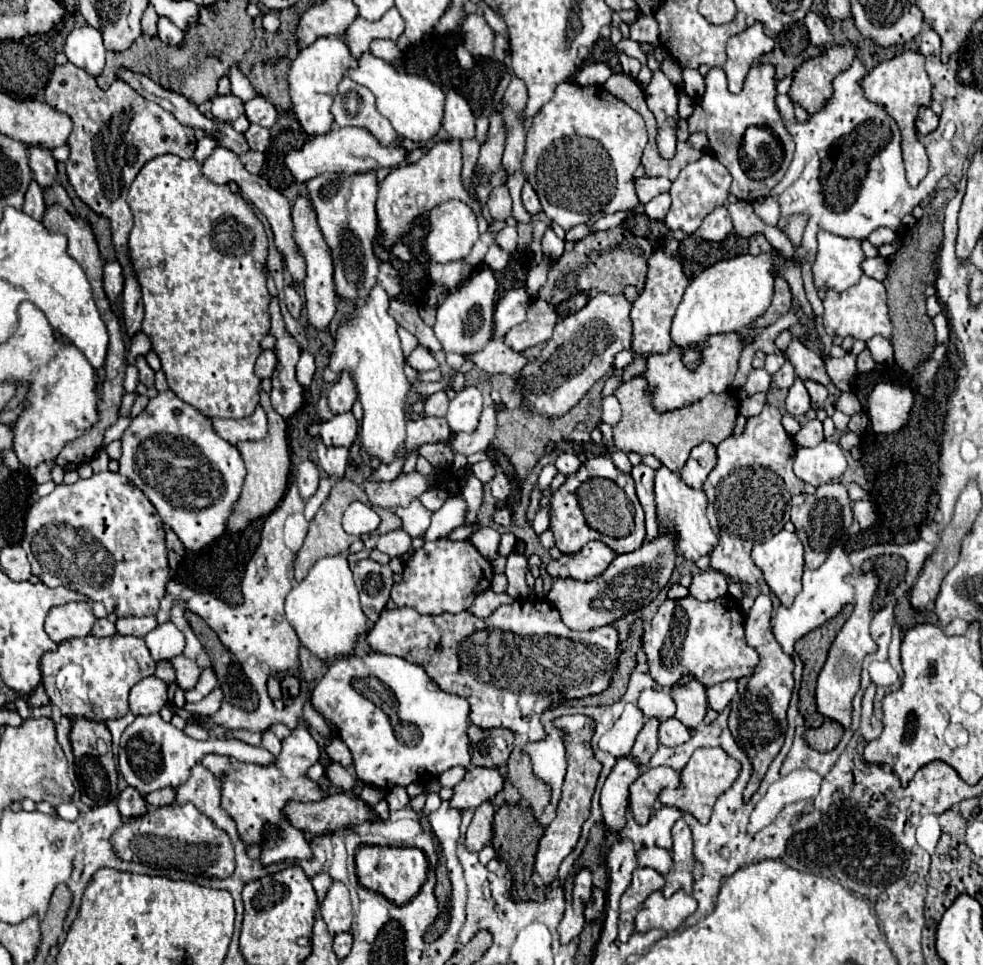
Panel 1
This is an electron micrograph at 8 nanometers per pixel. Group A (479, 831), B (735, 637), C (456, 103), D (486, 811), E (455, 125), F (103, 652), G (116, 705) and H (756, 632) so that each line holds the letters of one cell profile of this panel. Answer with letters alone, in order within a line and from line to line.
A D
B
C E
F G
H

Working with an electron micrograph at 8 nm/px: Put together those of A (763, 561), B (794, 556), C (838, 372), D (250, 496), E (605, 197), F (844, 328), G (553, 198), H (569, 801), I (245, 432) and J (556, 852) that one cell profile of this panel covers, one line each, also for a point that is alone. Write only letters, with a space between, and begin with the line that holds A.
A B
C
D
E G
F
H J
I

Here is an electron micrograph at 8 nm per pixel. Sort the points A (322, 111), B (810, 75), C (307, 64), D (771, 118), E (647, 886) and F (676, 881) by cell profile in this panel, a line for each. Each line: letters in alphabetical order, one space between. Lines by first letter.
A C
B
D
E
F

